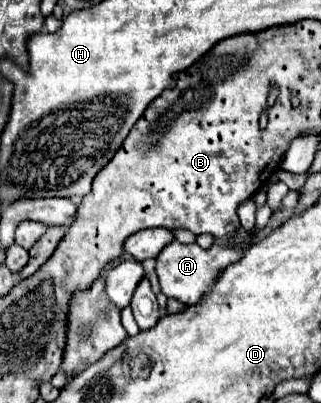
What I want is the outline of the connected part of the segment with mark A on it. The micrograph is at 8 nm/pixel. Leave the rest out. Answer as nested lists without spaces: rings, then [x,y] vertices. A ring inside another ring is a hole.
[[[169,243],[159,255],[157,255],[157,267],[155,273],[161,283],[161,291],[167,297],[179,299],[185,305],[193,305],[201,295],[205,295],[205,289],[211,287],[211,281],[217,279],[217,275],[233,261],[241,259],[243,247],[225,247],[225,245],[211,245],[209,249],[201,249],[197,243],[193,245],[183,245],[183,243]]]

